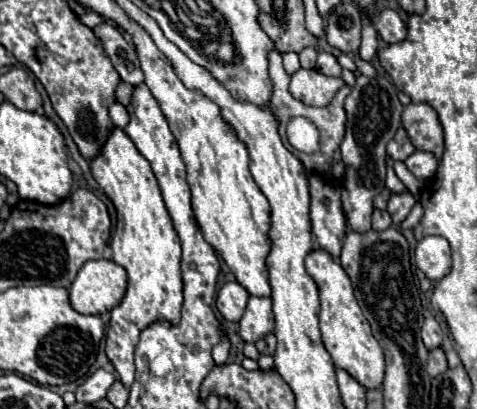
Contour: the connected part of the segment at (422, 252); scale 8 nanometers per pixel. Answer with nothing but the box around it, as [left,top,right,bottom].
[416,235,450,281]

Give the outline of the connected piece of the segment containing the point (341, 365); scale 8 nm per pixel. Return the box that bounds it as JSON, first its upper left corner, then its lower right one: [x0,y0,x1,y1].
[306,249,384,389]

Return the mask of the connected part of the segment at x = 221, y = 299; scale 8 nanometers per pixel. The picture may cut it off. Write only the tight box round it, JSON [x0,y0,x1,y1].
[216,283,248,321]

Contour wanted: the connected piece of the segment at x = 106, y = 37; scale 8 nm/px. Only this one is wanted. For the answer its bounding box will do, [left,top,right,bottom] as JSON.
[94,23,144,87]

